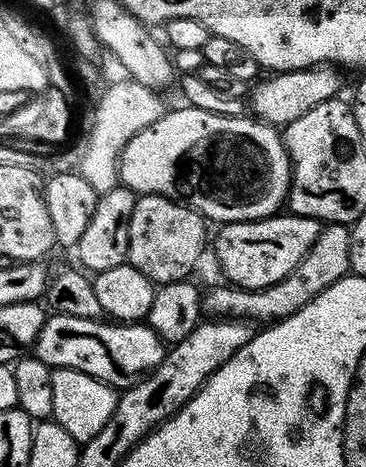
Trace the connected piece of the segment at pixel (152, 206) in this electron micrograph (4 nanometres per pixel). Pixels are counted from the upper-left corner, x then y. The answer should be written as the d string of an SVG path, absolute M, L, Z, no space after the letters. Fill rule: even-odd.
M164 195L139 196L130 217L126 262L138 269L138 273L146 273L148 280L157 285L187 280L196 262L204 255L204 242L210 239L210 231L208 235L204 226L204 216L183 201L168 199Z

